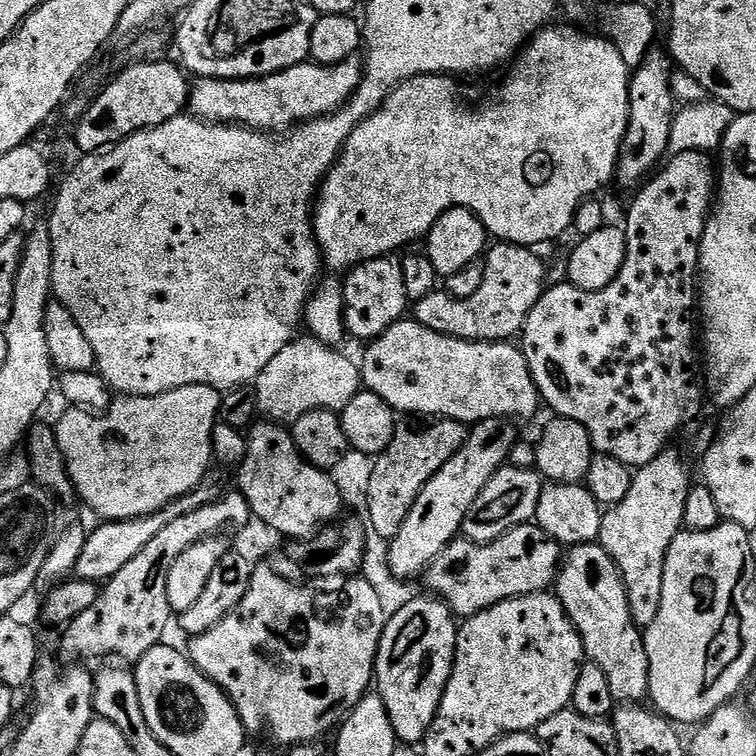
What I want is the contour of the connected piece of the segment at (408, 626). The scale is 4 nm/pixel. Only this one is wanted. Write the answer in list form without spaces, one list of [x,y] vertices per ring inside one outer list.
[[[423,595],[389,615],[376,655],[374,688],[386,702],[396,739],[404,746],[419,745],[428,737],[456,661],[458,624],[454,613],[443,599]]]

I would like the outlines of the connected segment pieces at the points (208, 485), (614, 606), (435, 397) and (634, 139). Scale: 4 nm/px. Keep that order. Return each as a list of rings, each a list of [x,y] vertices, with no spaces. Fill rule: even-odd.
[[[209,474],[193,492],[183,496],[181,500],[176,500],[173,504],[168,504],[161,512],[156,512],[153,516],[143,516],[137,520],[109,520],[101,523],[99,525],[101,528],[87,533],[82,546],[82,554],[76,563],[75,575],[79,579],[89,580],[97,586],[103,585],[112,580],[114,574],[118,574],[118,570],[122,570],[122,566],[126,566],[128,562],[138,558],[138,554],[142,554],[142,550],[146,550],[146,546],[150,546],[150,542],[166,526],[170,526],[170,522],[174,522],[176,518],[182,518],[184,514],[190,514],[194,510],[202,510],[204,506],[218,502],[225,495],[226,487],[224,488],[223,478]]]
[[[600,543],[577,544],[567,553],[562,571],[554,586],[554,594],[562,602],[566,614],[574,622],[578,634],[584,643],[584,655],[591,663],[597,664],[610,682],[610,692],[621,705],[636,706],[649,699],[650,662],[644,645],[644,632],[636,627],[630,614],[630,602],[626,586],[614,558],[606,554]]]
[[[402,318],[365,347],[362,384],[400,414],[417,412],[432,416],[428,418],[462,420],[468,426],[497,418],[528,420],[542,408],[542,401],[523,351],[514,345],[459,340]]]
[[[659,50],[649,52],[647,58],[640,63],[640,67],[630,76],[628,129],[624,135],[624,145],[620,147],[620,161],[616,163],[616,180],[619,183],[639,185],[665,159],[668,152],[670,126],[674,115],[674,107],[672,108],[674,64],[663,51],[661,52]]]

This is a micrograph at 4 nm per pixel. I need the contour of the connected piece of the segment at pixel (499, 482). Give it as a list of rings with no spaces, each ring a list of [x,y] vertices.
[[[511,466],[500,468],[494,478],[486,482],[482,494],[478,494],[474,506],[468,511],[468,517],[464,519],[463,535],[476,544],[492,544],[510,530],[533,523],[538,510],[538,498],[544,486],[545,481],[539,471]]]

